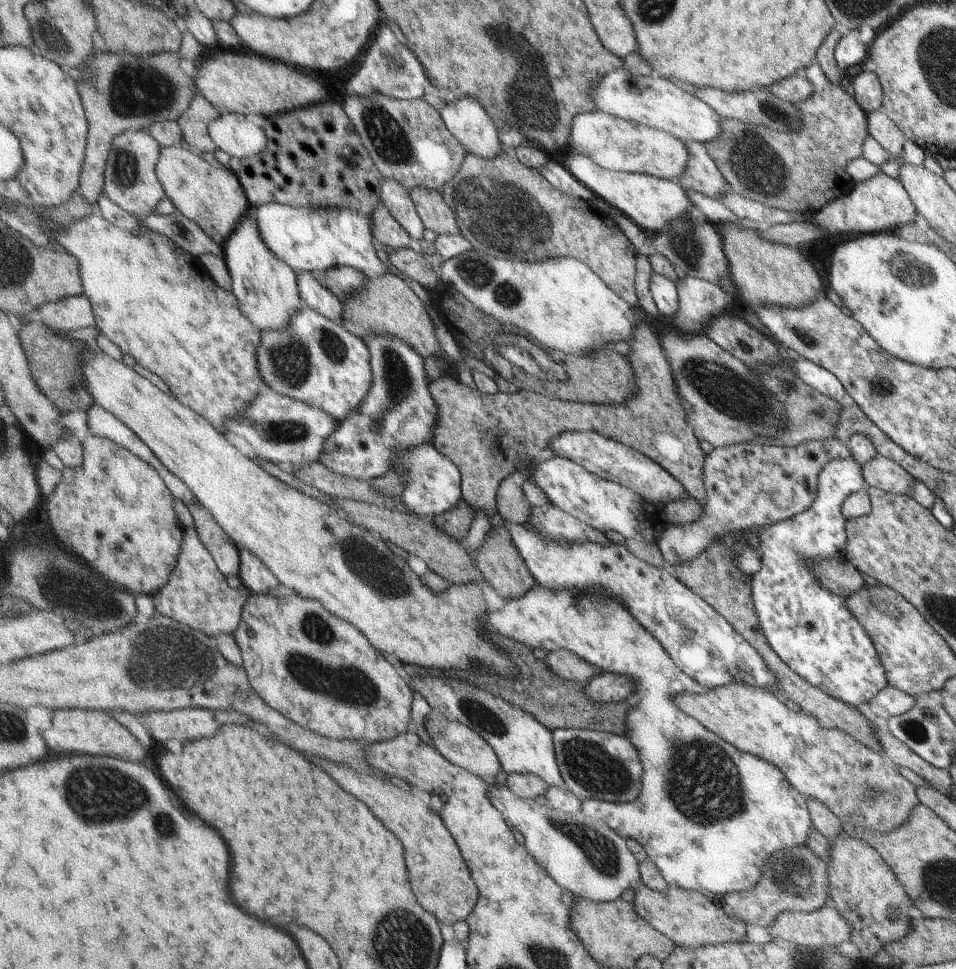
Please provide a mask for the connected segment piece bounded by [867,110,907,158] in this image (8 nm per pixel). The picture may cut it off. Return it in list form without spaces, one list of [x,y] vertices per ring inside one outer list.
[[[884,110],[874,111],[867,115],[867,129],[870,136],[889,152],[889,155],[896,158],[902,154],[904,142],[907,138],[904,133],[888,118]]]

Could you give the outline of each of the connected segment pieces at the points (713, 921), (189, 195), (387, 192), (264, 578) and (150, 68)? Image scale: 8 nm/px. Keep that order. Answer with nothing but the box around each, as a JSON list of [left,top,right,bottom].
[[632,882,745,947],[158,145,253,245],[380,179,425,245],[241,549,281,594],[79,51,202,206]]

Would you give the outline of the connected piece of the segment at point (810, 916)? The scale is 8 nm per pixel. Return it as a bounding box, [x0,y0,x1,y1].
[769,905,852,949]

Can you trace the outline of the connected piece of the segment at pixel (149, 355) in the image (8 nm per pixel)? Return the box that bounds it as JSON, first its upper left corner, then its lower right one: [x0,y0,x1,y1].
[55,211,274,432]

